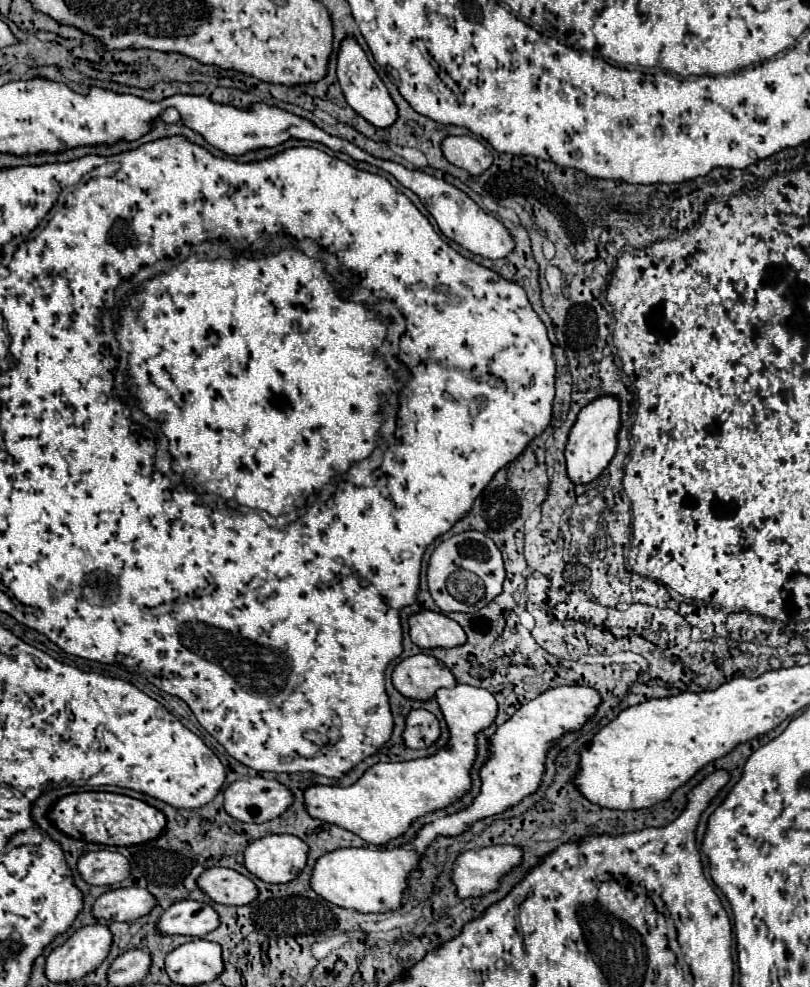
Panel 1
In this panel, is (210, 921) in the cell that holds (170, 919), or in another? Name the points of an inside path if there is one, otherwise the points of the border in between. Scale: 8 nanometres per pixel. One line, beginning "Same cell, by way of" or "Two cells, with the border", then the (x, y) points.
Same cell, by way of (189, 926)

